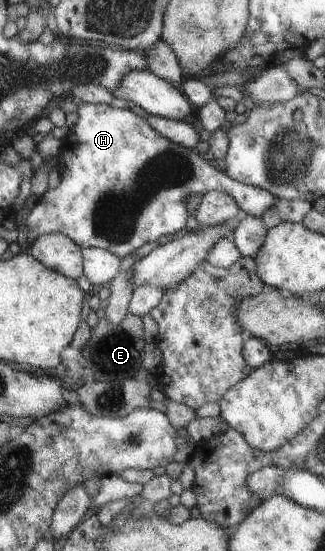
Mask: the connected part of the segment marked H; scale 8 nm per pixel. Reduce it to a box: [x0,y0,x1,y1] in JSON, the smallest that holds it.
[25,100,277,258]

